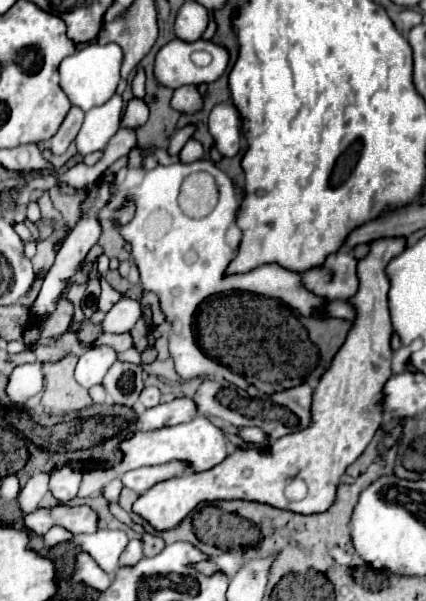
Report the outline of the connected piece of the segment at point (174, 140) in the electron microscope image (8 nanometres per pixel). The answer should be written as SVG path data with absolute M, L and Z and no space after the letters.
M191 125L176 130L170 139L170 145L168 145L168 155L178 155L194 131L195 129Z

